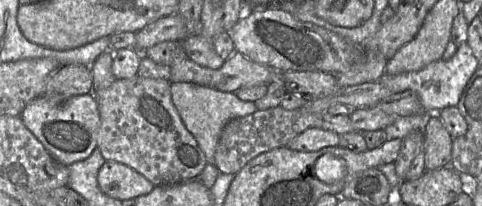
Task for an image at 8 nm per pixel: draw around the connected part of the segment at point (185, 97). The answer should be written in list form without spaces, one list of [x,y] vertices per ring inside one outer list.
[[[188,82],[171,83],[170,90],[174,106],[184,125],[202,149],[207,163],[213,163],[223,127],[232,119],[241,118],[257,111],[254,102],[240,100],[233,92],[222,92]]]

